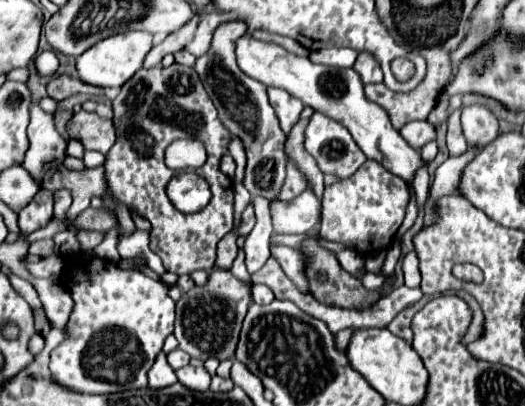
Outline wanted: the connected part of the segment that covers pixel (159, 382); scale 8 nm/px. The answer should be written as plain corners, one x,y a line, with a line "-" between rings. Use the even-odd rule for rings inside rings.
161,351
157,356
150,373
148,373
148,385
152,389
162,389
168,387
172,383
176,383
176,373
174,369
168,365
166,355

